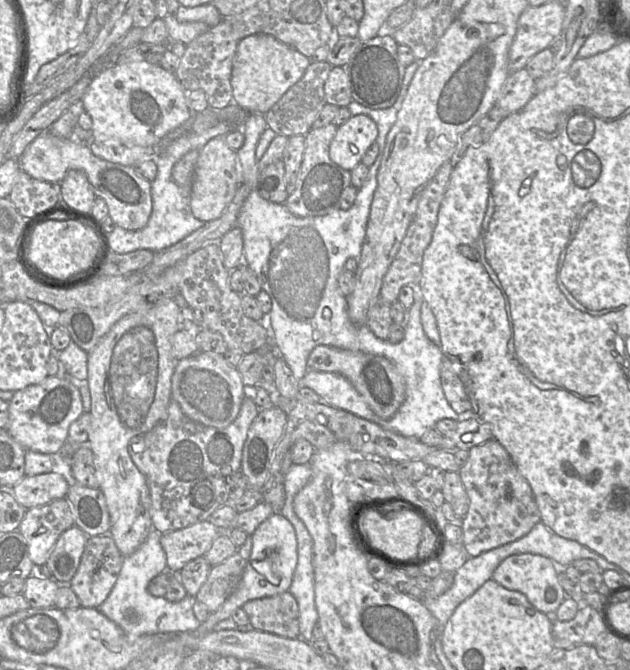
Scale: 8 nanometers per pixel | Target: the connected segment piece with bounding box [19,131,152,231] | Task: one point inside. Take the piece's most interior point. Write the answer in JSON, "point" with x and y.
{"point":[127,194]}

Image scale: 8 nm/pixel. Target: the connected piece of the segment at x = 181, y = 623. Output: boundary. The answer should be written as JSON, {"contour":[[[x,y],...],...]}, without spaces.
{"contour":[[[151,529],[143,543],[132,554],[123,557],[116,583],[98,607],[128,636],[193,631],[201,624],[193,612],[195,597],[186,595],[181,601],[170,602],[165,597],[151,595],[147,590],[150,580],[167,570],[166,554],[160,543],[161,535],[156,529]]]}

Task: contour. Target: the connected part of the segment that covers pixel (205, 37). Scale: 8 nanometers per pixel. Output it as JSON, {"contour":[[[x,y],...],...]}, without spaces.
{"contour":[[[222,18],[216,26],[209,28],[187,44],[175,72],[184,90],[186,92],[197,89],[203,90],[211,108],[221,109],[231,104],[233,102],[230,83],[232,64],[240,40],[230,22]]]}

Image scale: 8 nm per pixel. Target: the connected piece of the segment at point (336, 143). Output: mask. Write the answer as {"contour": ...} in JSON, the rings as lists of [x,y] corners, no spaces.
{"contour":[[[367,115],[351,116],[337,128],[329,148],[330,159],[345,170],[353,170],[376,141],[378,128]]]}

